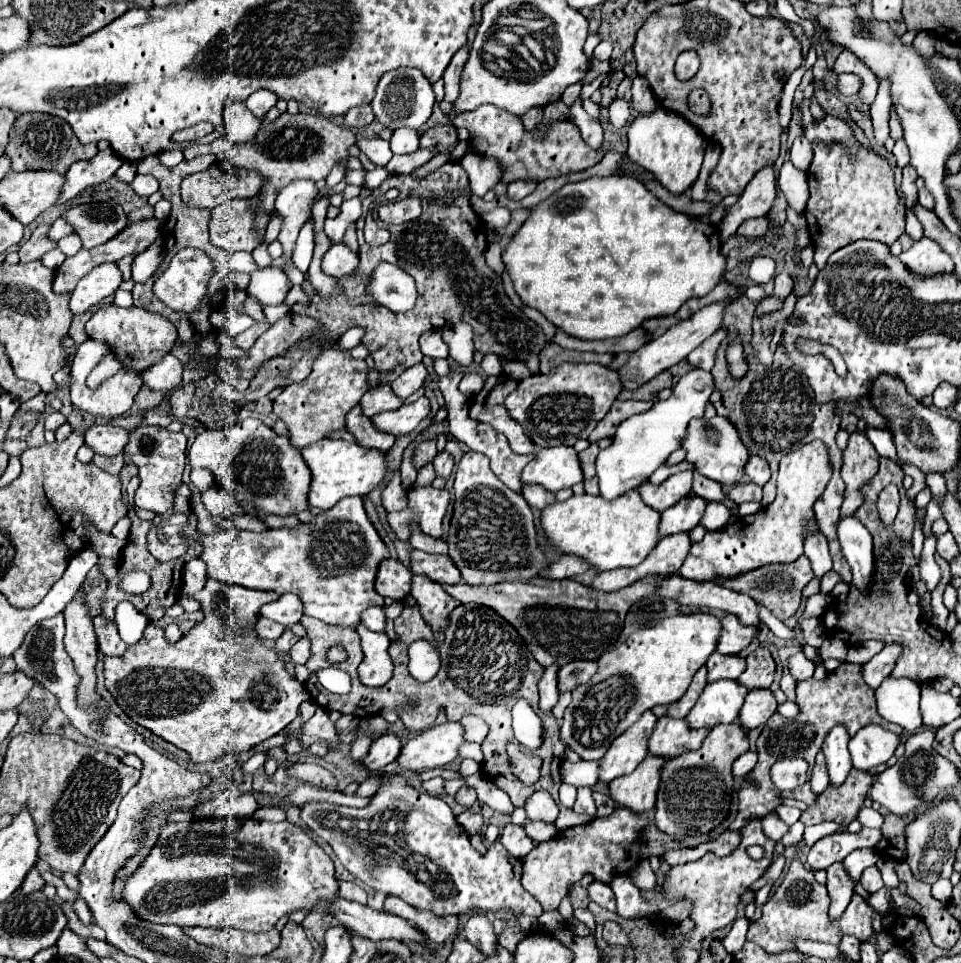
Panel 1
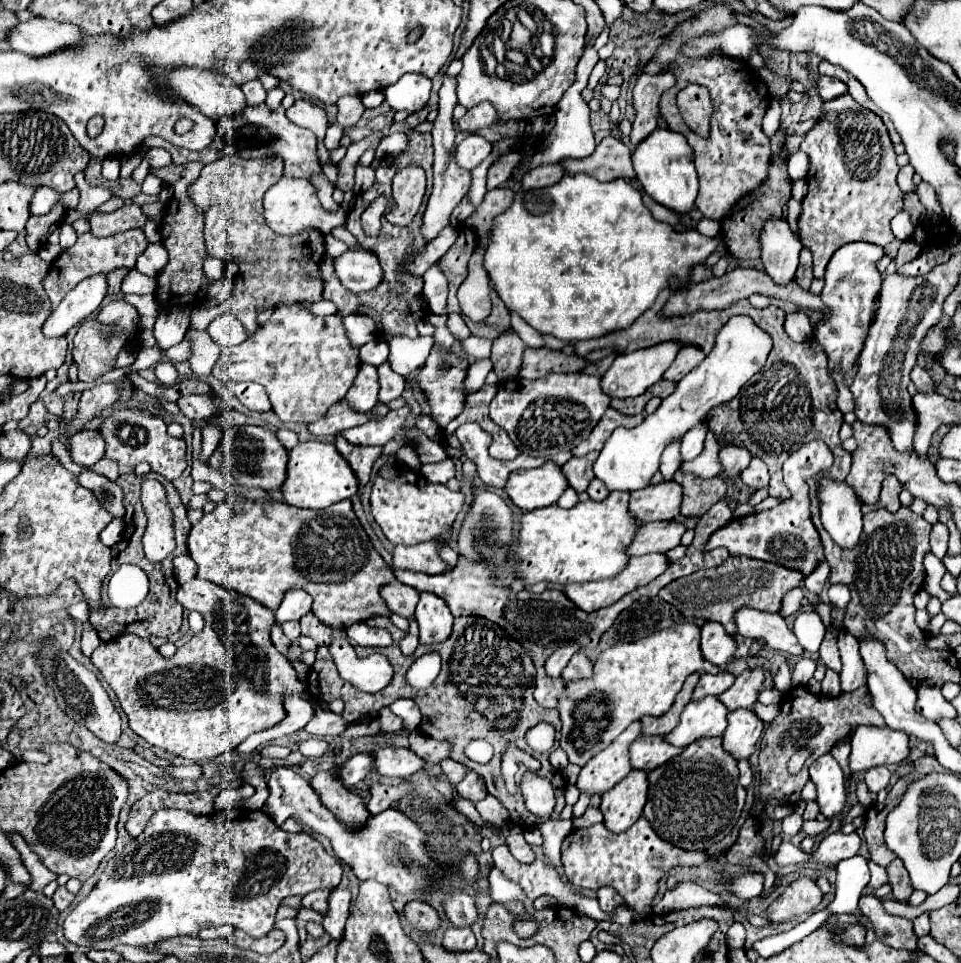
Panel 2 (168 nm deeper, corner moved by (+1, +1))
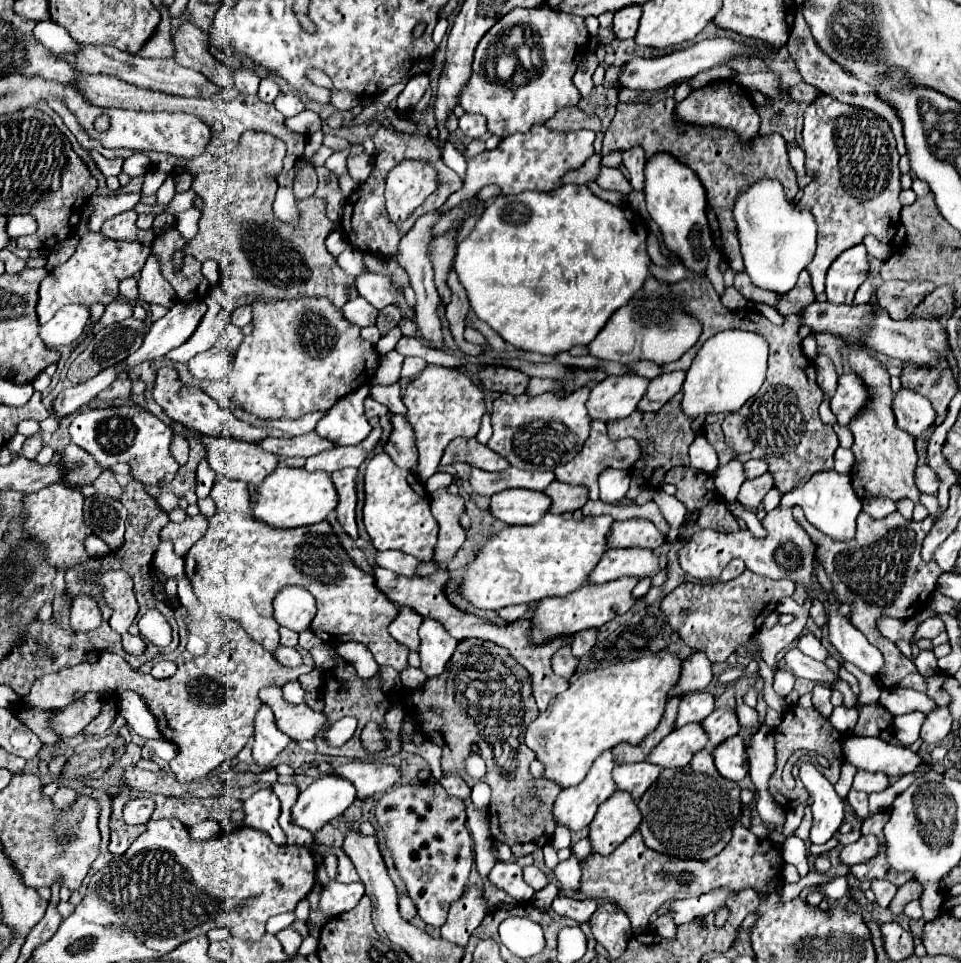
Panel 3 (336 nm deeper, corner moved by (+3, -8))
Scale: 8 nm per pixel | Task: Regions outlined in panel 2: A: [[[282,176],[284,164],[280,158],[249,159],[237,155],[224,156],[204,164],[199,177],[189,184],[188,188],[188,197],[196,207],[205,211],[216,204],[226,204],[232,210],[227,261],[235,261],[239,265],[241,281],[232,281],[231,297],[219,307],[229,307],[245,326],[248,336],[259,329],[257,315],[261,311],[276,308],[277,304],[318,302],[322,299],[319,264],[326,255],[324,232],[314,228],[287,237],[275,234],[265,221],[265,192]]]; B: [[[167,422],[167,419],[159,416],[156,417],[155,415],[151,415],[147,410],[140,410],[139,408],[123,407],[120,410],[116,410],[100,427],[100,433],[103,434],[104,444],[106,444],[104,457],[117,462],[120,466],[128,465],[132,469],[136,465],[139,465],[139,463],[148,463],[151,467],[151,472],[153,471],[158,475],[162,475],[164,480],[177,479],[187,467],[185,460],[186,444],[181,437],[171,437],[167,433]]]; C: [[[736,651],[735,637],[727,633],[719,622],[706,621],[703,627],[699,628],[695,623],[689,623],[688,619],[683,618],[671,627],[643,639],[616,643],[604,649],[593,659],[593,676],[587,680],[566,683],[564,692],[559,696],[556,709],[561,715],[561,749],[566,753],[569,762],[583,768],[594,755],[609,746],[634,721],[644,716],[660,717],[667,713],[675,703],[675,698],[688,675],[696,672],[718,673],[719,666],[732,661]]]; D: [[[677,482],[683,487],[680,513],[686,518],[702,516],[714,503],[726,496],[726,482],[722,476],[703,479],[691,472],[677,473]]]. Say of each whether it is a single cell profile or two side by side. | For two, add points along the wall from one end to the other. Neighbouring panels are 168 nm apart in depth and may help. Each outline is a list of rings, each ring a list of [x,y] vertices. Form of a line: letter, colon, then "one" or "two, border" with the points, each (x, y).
A: one
B: one
C: two, border (701, 628), (699, 648), (702, 655), (713, 665), (718, 666)
D: one

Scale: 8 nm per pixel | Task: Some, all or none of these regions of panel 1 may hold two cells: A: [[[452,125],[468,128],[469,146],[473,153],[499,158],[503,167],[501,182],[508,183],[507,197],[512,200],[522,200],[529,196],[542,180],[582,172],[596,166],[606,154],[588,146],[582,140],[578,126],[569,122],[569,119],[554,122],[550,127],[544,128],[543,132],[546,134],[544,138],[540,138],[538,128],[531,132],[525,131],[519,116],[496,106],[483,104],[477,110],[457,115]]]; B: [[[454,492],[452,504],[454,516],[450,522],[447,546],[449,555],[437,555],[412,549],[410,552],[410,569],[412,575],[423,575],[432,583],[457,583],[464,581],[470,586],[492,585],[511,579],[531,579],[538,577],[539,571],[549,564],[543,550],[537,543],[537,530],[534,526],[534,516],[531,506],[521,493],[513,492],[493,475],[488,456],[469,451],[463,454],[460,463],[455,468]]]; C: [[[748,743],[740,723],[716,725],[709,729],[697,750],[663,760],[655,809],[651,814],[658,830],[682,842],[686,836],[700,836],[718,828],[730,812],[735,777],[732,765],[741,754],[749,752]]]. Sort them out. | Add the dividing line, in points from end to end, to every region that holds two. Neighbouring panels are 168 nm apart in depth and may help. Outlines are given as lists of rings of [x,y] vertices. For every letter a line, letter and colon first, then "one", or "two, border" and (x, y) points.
A: two, border (508, 183), (514, 178), (533, 178), (538, 183)
B: two, border (448, 555), (459, 570), (462, 580)
C: one

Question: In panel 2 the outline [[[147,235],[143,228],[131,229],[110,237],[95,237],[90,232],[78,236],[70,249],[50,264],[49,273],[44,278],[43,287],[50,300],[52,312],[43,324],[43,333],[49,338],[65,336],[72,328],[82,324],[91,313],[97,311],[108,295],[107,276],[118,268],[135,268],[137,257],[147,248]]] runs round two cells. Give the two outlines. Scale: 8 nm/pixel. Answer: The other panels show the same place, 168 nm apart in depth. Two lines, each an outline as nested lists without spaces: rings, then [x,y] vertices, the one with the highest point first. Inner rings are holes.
[[[143,228],[131,229],[124,233],[101,238],[93,236],[90,232],[79,235],[75,245],[63,250],[61,255],[50,264],[49,273],[44,278],[43,287],[50,300],[52,310],[58,307],[65,295],[86,277],[108,274],[118,268],[129,268],[129,270],[135,268],[137,257],[147,248],[148,243]]]
[[[106,274],[86,277],[71,289],[60,305],[52,310],[43,324],[43,333],[49,338],[65,336],[72,328],[82,324],[91,313],[97,311],[108,295]]]

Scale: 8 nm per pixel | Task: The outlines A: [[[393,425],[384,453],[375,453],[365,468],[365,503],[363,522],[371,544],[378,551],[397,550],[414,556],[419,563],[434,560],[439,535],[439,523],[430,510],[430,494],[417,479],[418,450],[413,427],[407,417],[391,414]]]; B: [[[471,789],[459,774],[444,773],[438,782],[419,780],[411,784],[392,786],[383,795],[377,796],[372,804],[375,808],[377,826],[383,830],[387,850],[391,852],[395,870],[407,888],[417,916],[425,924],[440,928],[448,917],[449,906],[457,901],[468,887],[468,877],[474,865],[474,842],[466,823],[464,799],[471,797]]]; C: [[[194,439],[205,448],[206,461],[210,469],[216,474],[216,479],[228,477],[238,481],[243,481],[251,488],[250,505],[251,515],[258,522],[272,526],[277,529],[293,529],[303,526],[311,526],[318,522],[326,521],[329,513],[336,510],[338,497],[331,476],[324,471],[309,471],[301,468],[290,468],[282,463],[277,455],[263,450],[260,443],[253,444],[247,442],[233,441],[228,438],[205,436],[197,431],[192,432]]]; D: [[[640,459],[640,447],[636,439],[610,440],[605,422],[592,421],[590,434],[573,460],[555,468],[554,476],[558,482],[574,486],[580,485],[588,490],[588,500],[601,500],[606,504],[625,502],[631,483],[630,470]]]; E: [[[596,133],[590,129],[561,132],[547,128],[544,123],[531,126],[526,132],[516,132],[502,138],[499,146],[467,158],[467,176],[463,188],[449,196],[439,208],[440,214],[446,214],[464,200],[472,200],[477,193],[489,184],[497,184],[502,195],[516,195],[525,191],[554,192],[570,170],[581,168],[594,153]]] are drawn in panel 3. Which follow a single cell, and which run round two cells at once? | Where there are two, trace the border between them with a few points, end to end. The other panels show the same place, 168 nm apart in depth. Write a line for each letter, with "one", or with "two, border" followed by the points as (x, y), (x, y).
A: two, border (384, 453), (396, 465), (412, 470), (415, 473)
B: two, border (438, 782), (450, 795), (463, 800)
C: two, border (282, 463), (258, 485), (251, 488)
D: two, border (629, 471), (607, 467), (597, 479), (598, 497), (600, 499)
E: one

